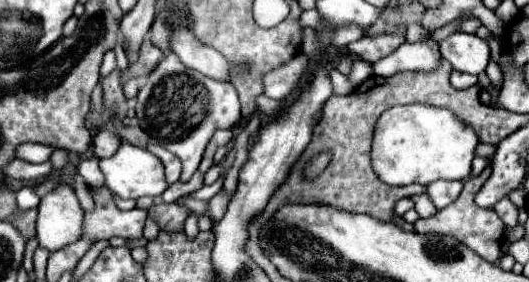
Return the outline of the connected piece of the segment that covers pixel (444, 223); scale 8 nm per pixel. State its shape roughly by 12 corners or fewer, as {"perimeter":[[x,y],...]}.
{"perimeter":[[491,168],[465,182],[461,196],[419,234],[461,240],[487,262],[499,260],[505,224],[473,198]]}

